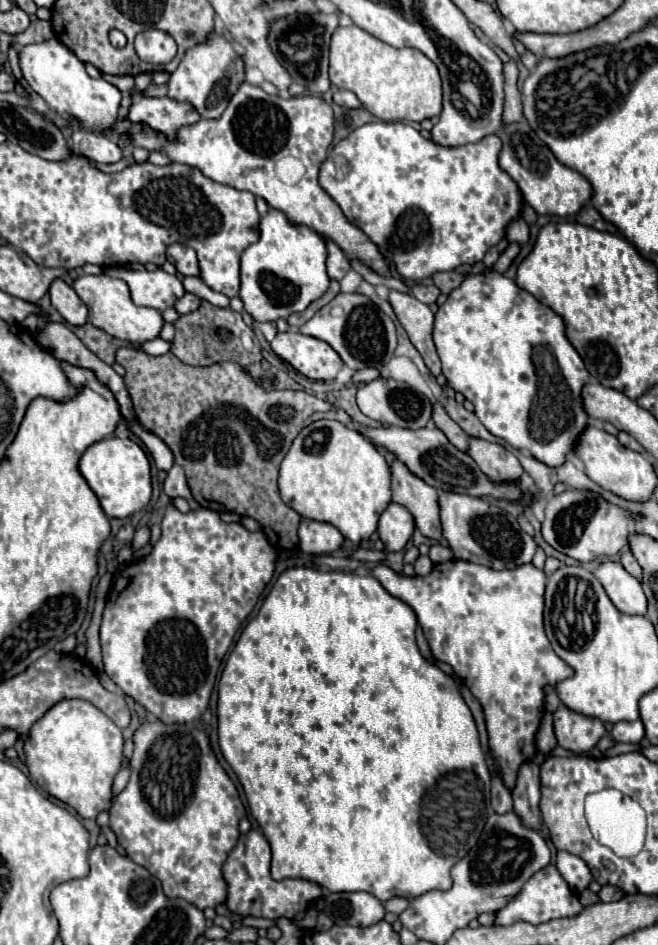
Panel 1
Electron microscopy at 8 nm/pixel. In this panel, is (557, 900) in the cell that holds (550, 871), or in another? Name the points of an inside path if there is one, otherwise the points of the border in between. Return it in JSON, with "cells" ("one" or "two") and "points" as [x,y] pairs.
{"cells":"one","points":[[551,891]]}

